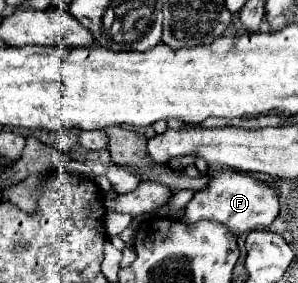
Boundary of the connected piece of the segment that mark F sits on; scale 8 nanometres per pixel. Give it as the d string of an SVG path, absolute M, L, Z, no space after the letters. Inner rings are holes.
M209 164L207 176L209 176L207 186L195 192L193 200L185 208L183 218L187 222L197 222L201 218L217 220L229 226L229 230L233 230L233 234L239 236L253 228L269 228L275 216L279 214L279 194L267 182L221 164Z

